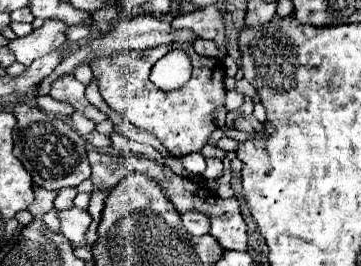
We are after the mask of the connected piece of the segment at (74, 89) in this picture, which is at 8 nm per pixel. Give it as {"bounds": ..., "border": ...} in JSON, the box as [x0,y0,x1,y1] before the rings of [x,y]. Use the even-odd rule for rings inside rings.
{"bounds":[49,74,89,112],"border":[[[65,74],[61,78],[57,78],[51,86],[51,92],[49,92],[55,100],[61,100],[61,102],[69,102],[71,106],[75,106],[79,112],[83,112],[89,102],[85,98],[85,84],[81,84],[73,74]]]}

